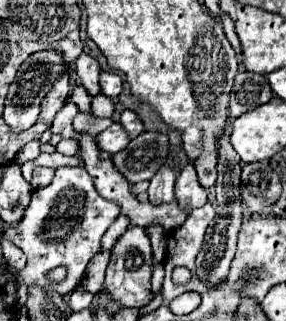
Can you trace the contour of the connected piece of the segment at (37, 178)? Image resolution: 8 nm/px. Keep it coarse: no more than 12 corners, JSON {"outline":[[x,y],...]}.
{"outline":[[36,167],[30,185],[42,189],[52,181],[54,169]]}

